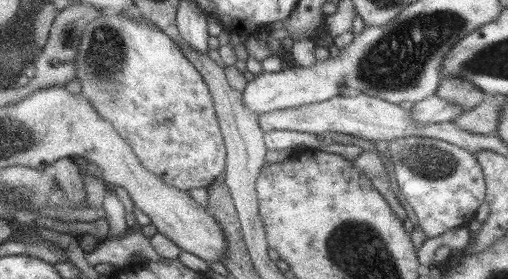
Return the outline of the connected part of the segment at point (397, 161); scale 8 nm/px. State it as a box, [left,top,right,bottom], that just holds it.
[388,136,486,238]

